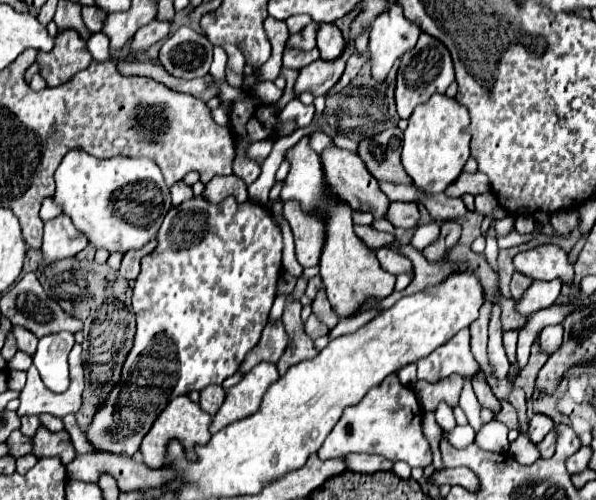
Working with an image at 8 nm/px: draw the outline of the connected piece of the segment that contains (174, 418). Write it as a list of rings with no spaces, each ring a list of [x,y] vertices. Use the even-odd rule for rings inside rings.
[[[186,395],[172,399],[172,401],[168,403],[168,407],[160,413],[160,417],[156,419],[156,423],[152,425],[150,433],[148,433],[148,435],[144,437],[144,441],[142,441],[142,447],[140,447],[142,461],[144,461],[150,469],[162,469],[162,467],[166,467],[166,463],[168,463],[168,461],[166,461],[166,447],[168,447],[168,443],[170,443],[172,439],[180,441],[186,451],[194,451],[196,445],[206,445],[206,443],[210,441],[210,437],[212,437],[210,431],[208,431],[210,423],[212,423],[212,417],[210,417],[206,411],[202,411],[198,403],[190,401]]]

